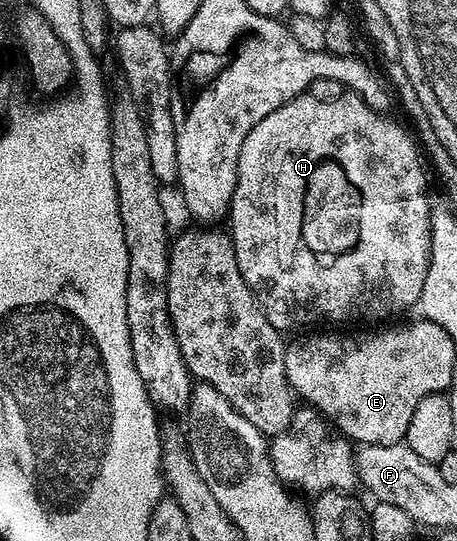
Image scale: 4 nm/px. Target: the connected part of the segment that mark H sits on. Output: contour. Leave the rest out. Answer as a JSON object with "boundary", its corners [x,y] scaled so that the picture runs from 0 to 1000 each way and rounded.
{"boundary":[[[770,168],[748,170],[744,176],[707,179],[676,179],[678,176],[661,176],[637,183],[628,190],[619,190],[619,198],[611,198],[602,205],[593,205],[593,213],[584,213],[584,220],[567,220],[567,227],[558,227],[558,235],[549,235],[549,242],[540,250],[540,257],[532,257],[532,268],[523,279],[523,294],[519,296],[519,338],[514,353],[508,360],[508,375],[503,379],[501,407],[505,405],[505,420],[501,433],[510,445],[510,462],[516,471],[516,492],[523,494],[525,506],[532,508],[534,519],[560,547],[573,566],[578,588],[597,606],[615,612],[637,612],[641,608],[659,608],[663,604],[691,606],[698,597],[729,597],[733,593],[759,593],[777,590],[788,580],[799,593],[825,593],[856,586],[891,569],[895,573],[910,566],[915,549],[923,542],[928,523],[932,523],[934,492],[943,481],[943,392],[945,381],[939,379],[939,364],[930,359],[930,312],[921,307],[921,290],[912,285],[915,262],[899,251],[897,240],[886,240],[882,233],[867,231],[851,216],[840,216],[840,207],[814,201],[794,181],[783,179]]]}

